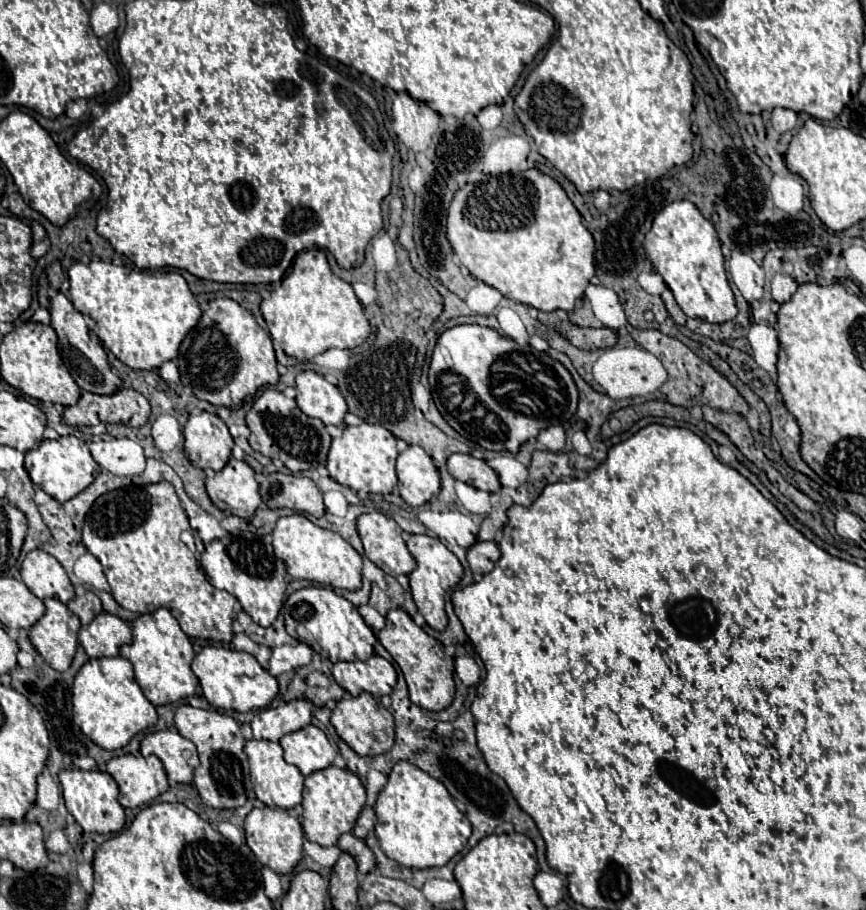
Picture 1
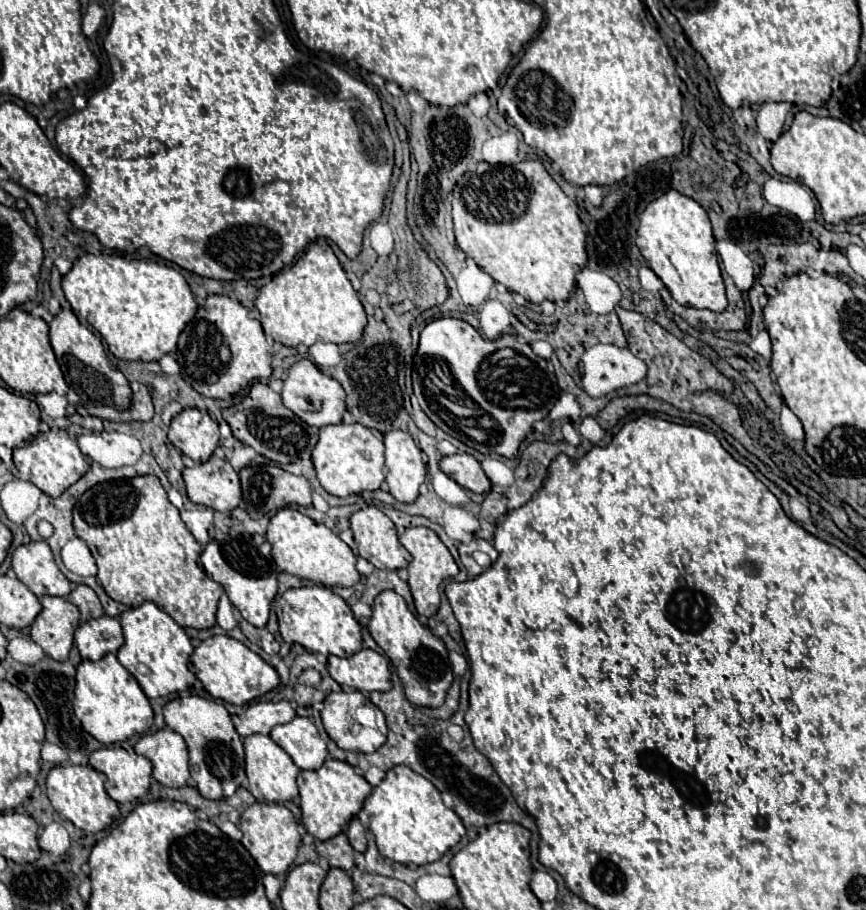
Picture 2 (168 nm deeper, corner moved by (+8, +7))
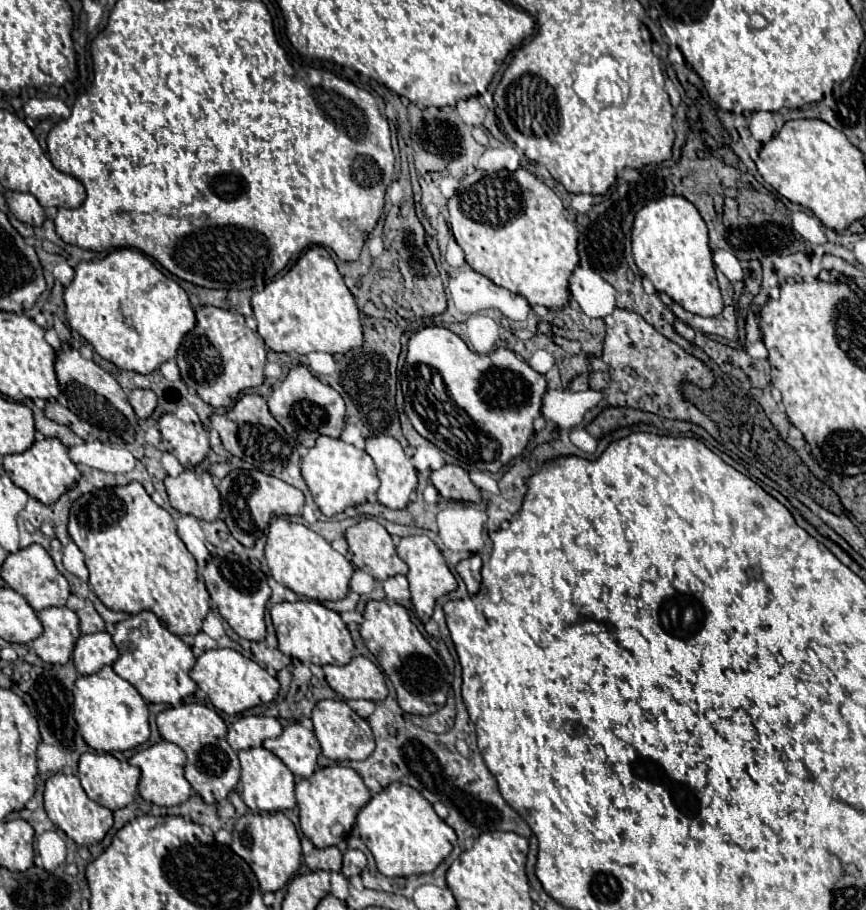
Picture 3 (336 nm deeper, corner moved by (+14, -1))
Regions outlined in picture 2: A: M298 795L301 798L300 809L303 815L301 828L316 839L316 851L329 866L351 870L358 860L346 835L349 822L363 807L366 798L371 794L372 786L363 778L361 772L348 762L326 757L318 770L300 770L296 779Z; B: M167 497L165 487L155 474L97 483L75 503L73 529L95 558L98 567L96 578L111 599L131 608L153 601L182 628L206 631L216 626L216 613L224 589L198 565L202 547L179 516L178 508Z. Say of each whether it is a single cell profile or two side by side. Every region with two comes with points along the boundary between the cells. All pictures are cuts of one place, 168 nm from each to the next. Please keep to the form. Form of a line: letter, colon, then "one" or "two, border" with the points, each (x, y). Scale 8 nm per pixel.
A: two, border (345, 831), (340, 831), (329, 839), (316, 841)
B: one

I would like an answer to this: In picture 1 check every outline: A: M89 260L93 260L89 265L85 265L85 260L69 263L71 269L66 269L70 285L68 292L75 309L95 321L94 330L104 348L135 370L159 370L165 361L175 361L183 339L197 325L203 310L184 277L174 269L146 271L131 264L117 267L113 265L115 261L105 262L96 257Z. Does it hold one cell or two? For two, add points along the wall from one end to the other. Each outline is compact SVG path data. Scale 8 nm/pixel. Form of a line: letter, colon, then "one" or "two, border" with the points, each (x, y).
A: one

